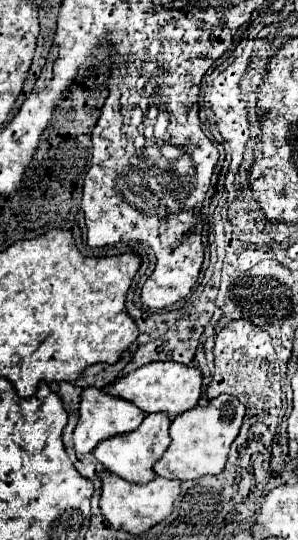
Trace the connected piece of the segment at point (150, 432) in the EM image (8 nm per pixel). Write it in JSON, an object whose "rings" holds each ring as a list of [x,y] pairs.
{"rings":[[[161,412],[147,414],[137,430],[133,430],[131,434],[121,434],[117,438],[109,438],[109,440],[101,442],[93,454],[111,474],[115,474],[123,480],[135,482],[135,484],[147,484],[155,478],[153,464],[163,456],[163,452],[171,444],[169,426],[171,426],[171,418],[167,414],[161,414]]]}

